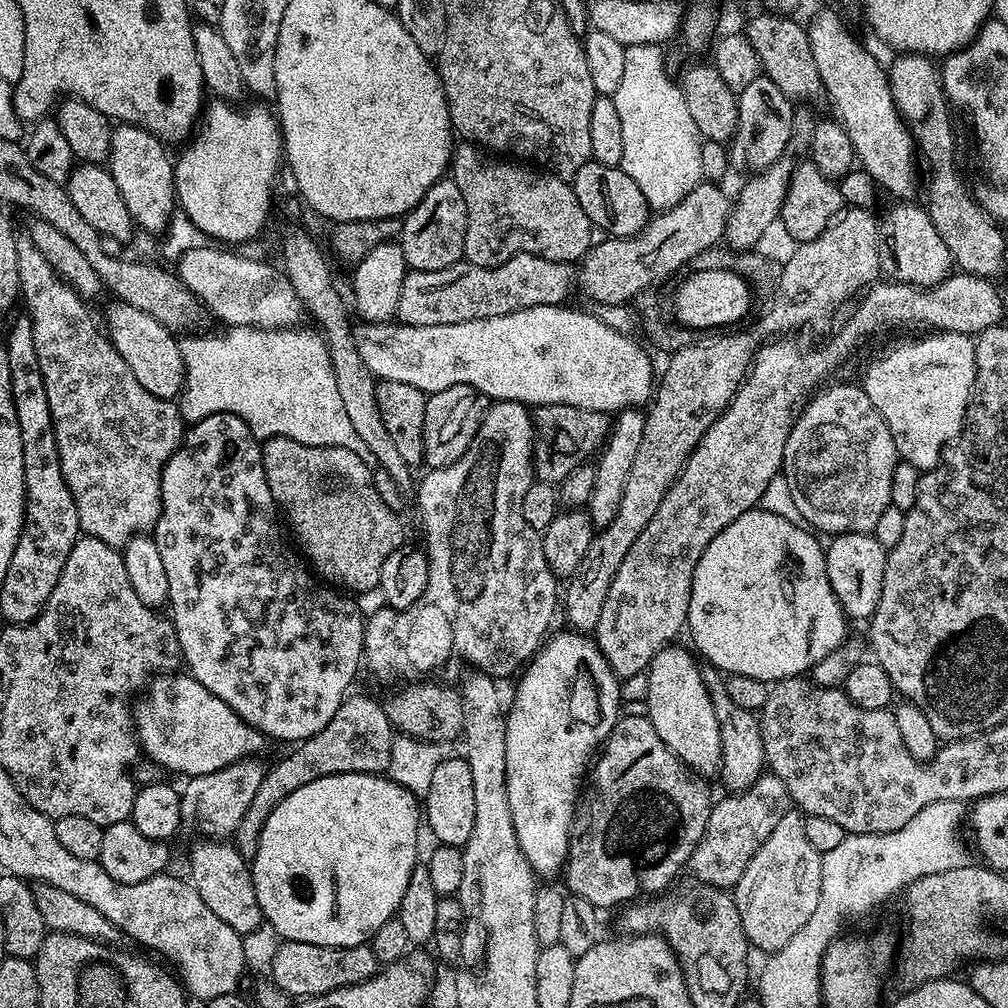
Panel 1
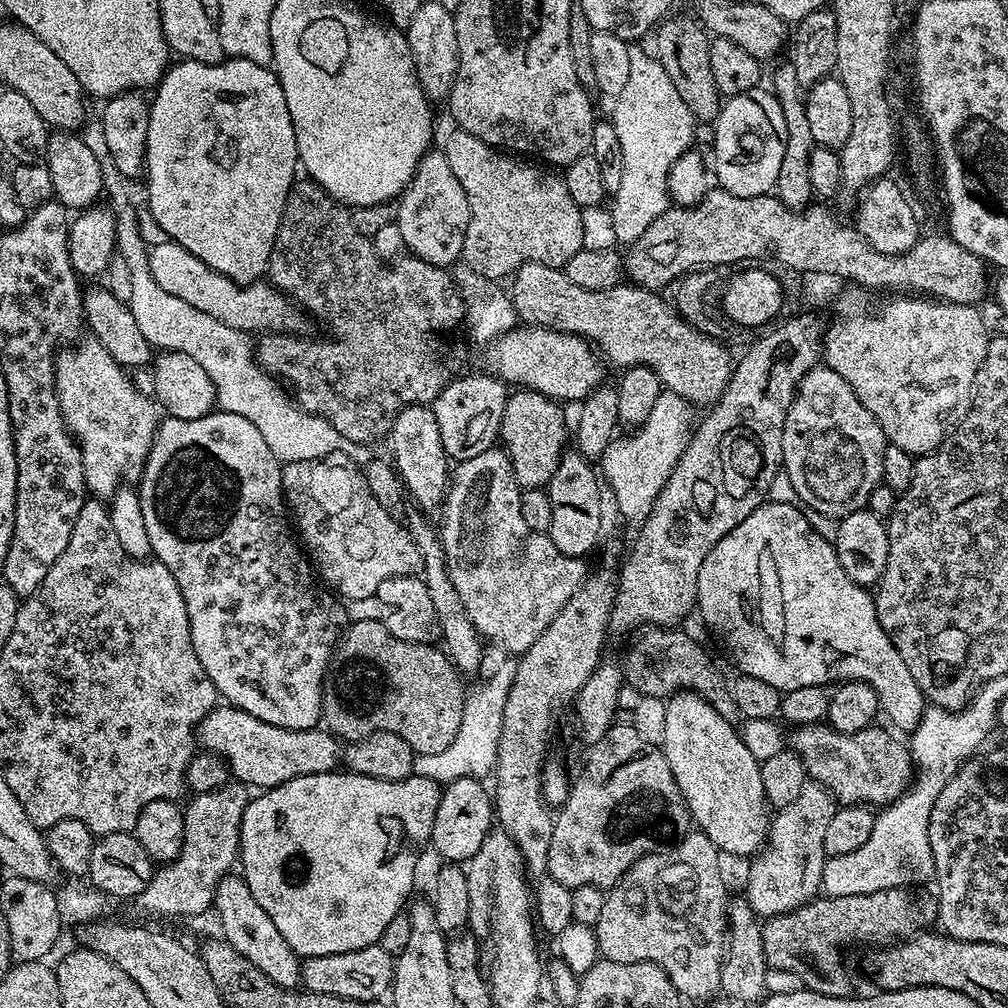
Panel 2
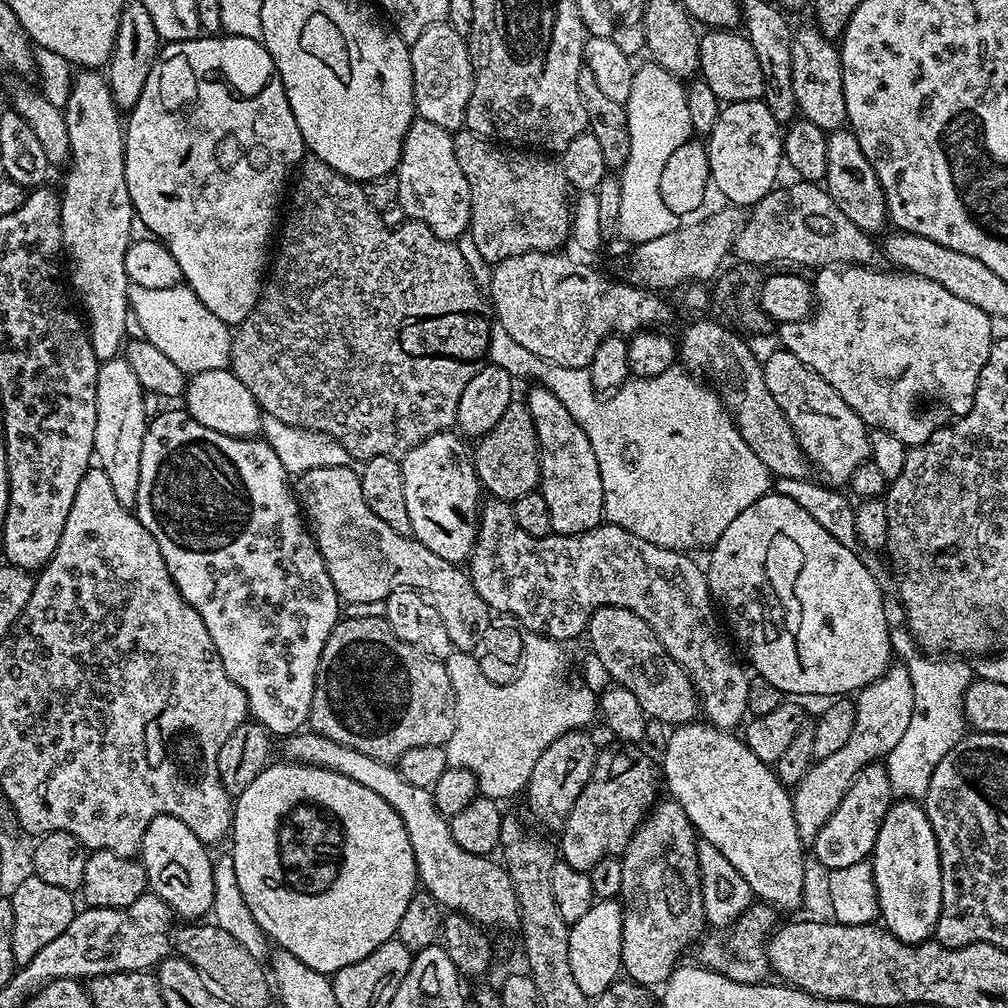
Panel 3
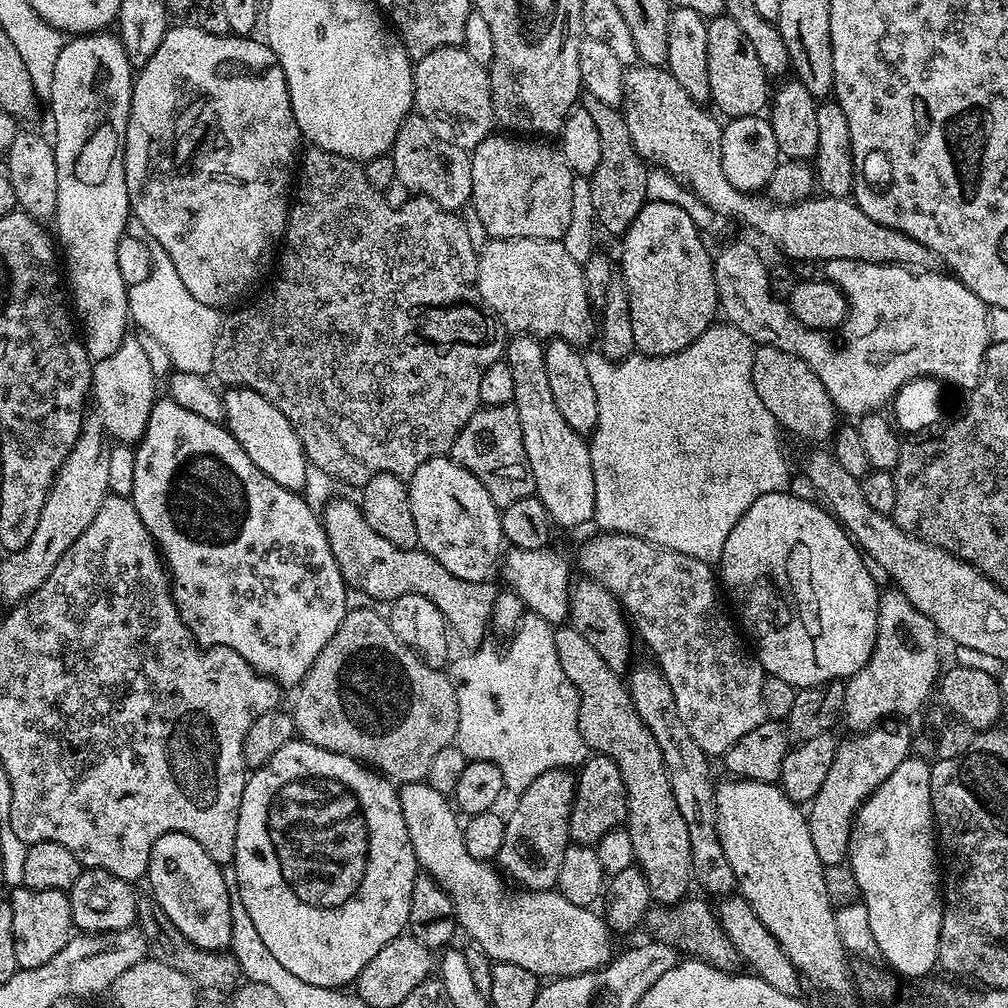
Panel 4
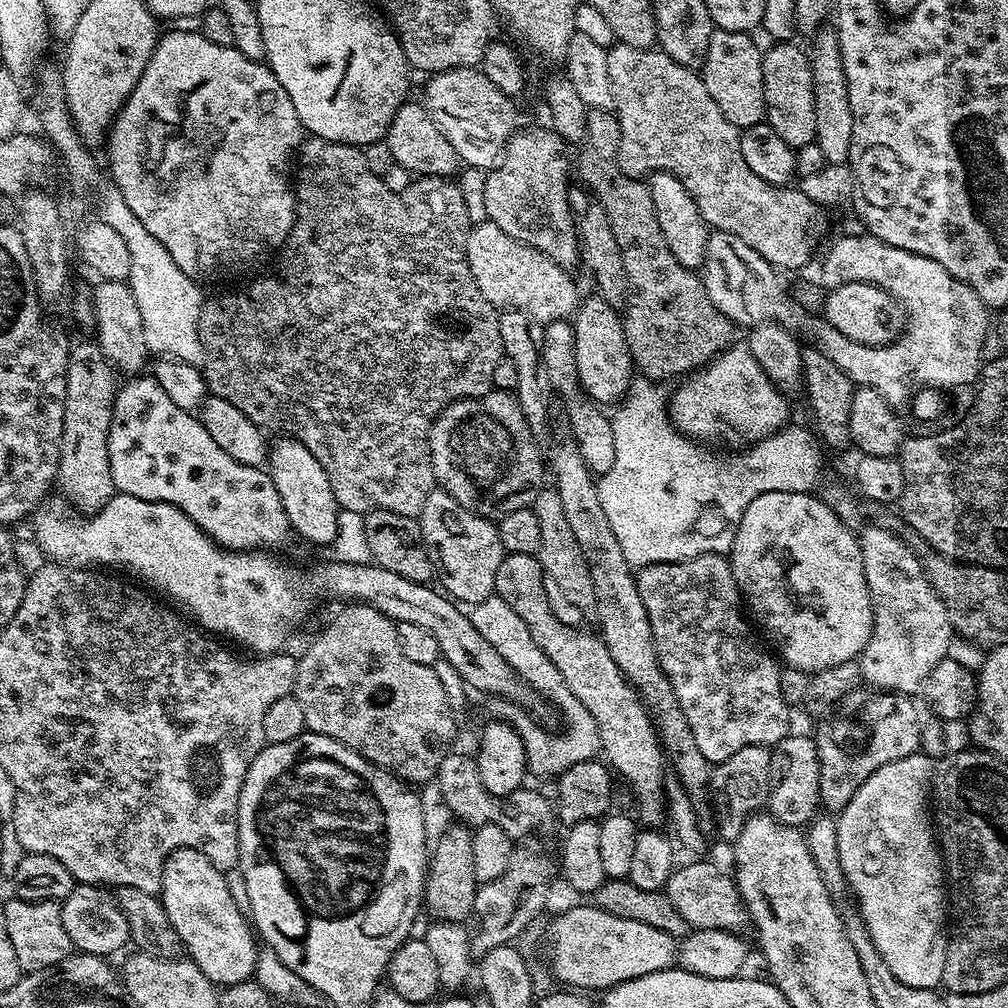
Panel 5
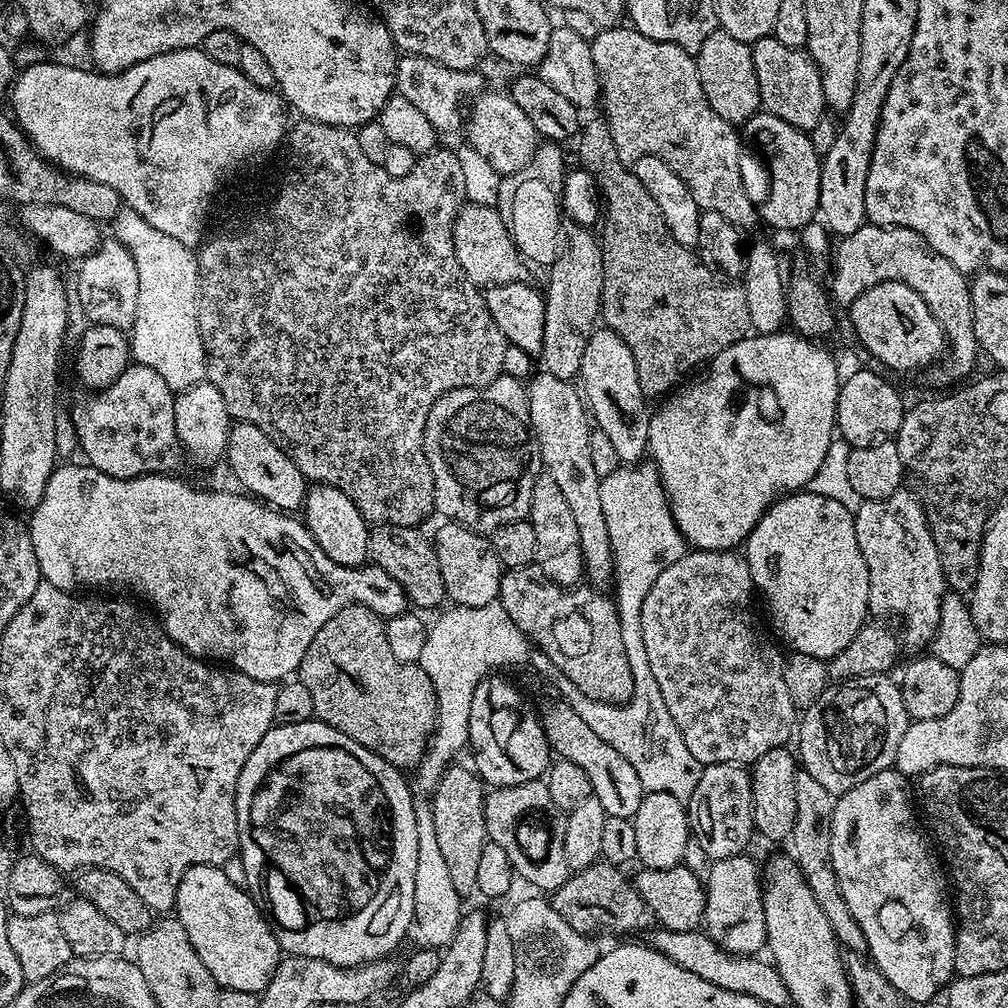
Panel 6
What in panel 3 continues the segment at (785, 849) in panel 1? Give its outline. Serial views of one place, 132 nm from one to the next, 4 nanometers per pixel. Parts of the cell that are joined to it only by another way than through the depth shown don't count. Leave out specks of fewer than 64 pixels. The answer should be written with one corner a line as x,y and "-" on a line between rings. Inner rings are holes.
893,663
883,676
855,693
854,703
854,734
850,734
850,742
846,742
842,750
830,754
830,758
816,760
806,778
802,778
792,792
794,820
800,839
805,842
815,840
818,830
826,826
826,818
838,810
838,802
846,798
846,790
850,790
857,774
866,765
887,758
894,746
898,746
902,734
906,734
906,726
910,726
910,716
914,714
914,686
907,667
903,663

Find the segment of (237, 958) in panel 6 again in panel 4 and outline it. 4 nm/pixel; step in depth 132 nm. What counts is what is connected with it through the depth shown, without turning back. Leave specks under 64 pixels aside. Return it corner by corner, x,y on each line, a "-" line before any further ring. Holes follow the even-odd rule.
171,832
162,834
150,850
146,884
152,887
151,899
166,910
166,918
202,950
222,952
231,942
231,912
233,893
223,881
223,867
206,854
194,838
186,834

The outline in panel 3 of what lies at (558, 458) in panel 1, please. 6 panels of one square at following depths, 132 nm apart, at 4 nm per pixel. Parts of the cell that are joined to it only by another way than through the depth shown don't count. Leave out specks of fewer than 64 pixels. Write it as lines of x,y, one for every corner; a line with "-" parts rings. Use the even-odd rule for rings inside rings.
513,402
506,406
502,418
494,422
494,430
490,430
482,437
479,437
480,444
471,453
472,463
476,466
476,477
480,479
480,487
489,497
513,501
522,498
522,494
530,494
537,491
540,483
540,447
534,430
534,418
530,418
530,410
527,403

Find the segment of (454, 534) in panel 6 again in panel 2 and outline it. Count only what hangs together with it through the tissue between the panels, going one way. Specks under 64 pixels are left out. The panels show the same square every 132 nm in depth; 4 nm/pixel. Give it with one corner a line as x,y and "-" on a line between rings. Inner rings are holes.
412,404
404,409
394,422
390,433
391,440
391,459
411,499
412,496
416,499
415,507
425,514
432,514
435,508
437,511
443,505
444,498
448,495
450,457
442,446
442,434
438,431
438,422
431,407
426,404

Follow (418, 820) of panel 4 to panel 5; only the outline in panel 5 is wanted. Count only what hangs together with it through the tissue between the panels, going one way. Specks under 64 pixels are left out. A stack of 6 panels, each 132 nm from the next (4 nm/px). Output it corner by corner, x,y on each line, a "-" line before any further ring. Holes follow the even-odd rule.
588,904
568,908
548,924
548,964
553,974
564,983
561,985
572,990
607,990
626,980
665,972
677,963
677,937
654,930
654,926
646,926
646,922
618,918

